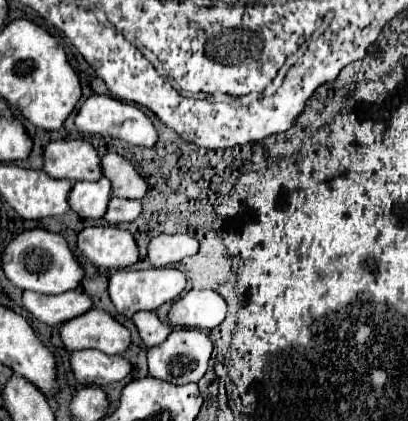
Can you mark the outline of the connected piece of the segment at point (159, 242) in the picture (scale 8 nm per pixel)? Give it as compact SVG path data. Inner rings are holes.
M161 234L151 238L147 246L147 258L153 266L171 266L185 256L193 256L199 250L199 242L187 234Z

